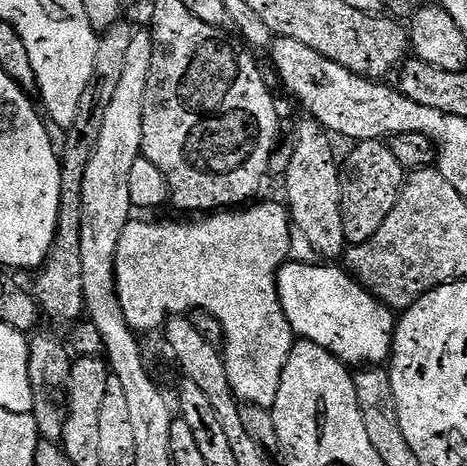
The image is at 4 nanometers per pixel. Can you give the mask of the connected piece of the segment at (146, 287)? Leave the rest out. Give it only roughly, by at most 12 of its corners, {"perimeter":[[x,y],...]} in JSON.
{"perimeter":[[287,207],[129,220],[137,334],[209,312],[237,401],[271,409],[294,333]]}

